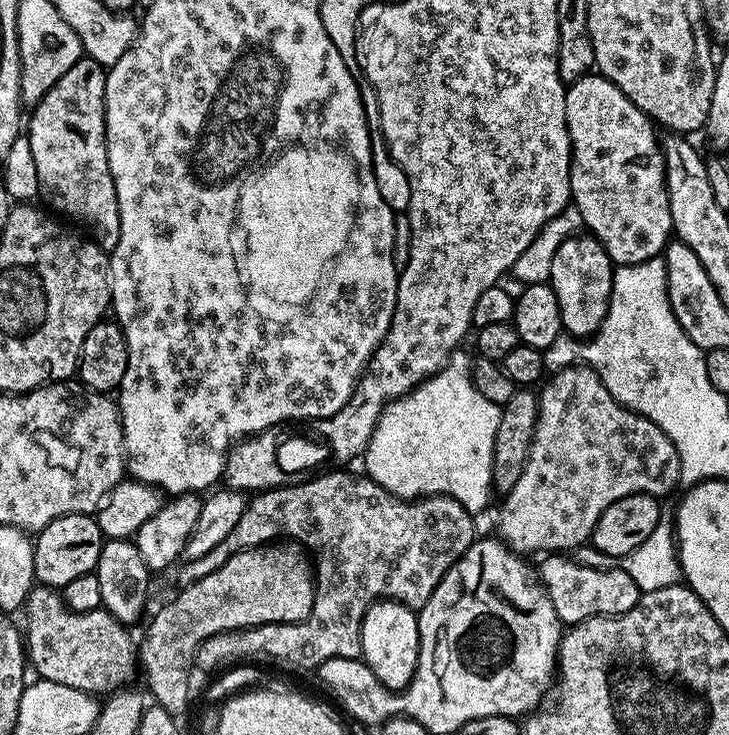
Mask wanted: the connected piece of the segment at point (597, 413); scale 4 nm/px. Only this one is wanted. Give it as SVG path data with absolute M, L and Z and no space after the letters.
M573 366L551 373L543 381L538 397L539 412L526 470L522 470L522 478L518 478L514 490L503 497L504 505L500 508L498 536L512 551L564 554L569 551L567 548L587 545L598 518L611 504L639 492L664 498L682 480L680 459L670 438L666 438L660 427L645 416L621 406L610 390L602 386L602 380L592 368Z

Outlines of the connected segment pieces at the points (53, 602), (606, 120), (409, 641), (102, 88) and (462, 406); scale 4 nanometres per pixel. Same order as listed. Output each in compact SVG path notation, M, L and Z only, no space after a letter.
M33 587L22 609L22 635L26 660L39 679L62 682L74 690L93 694L111 693L138 672L138 648L128 637L129 629L105 612L103 607L75 612L64 605L55 588Z
M589 74L567 85L566 126L572 143L570 166L571 203L578 210L581 225L606 250L613 265L641 264L657 259L673 239L668 187L664 181L664 158L658 140L652 137L653 121L614 82Z
M378 600L366 610L360 627L360 656L386 687L399 690L414 678L420 649L419 625L417 613L396 600Z
M80 59L31 109L26 135L34 153L40 190L43 199L52 203L51 211L61 217L69 216L64 218L73 225L81 224L76 226L95 240L103 252L111 254L114 246L118 246L120 219L104 133L107 77L105 65Z
M457 350L450 362L435 376L423 380L412 392L390 401L372 431L368 448L364 451L363 471L368 479L382 486L400 500L418 500L426 496L448 496L456 500L468 512L479 514L494 496L492 486L492 455L494 434L497 433L501 405L490 402L490 398L478 394L472 381L472 360Z

